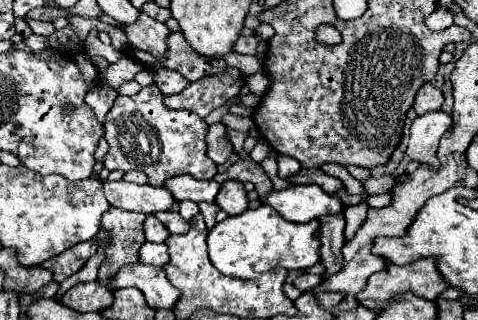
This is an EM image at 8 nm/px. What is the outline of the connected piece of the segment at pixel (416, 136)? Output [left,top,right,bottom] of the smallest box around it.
[406,111,452,171]

